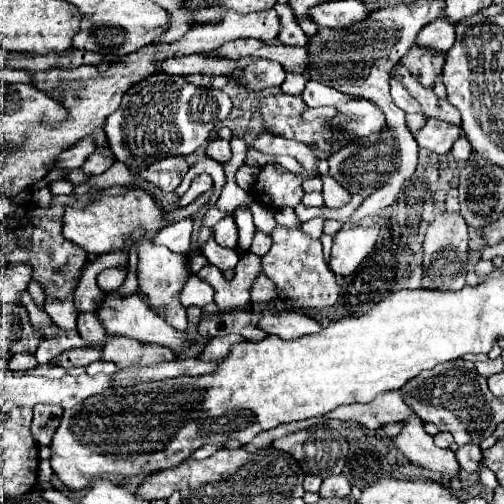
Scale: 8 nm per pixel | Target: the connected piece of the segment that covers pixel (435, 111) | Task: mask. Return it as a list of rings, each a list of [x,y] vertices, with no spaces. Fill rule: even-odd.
[[[398,65],[396,73],[398,73],[398,77],[402,77],[410,95],[414,95],[416,101],[422,105],[422,111],[426,117],[454,123],[456,127],[460,127],[460,113],[448,101],[438,99],[432,89],[422,89],[422,85],[418,81],[414,81],[414,77],[410,77],[410,71],[404,65]]]

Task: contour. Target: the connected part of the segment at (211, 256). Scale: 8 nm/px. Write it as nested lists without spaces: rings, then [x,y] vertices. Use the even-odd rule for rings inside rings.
[[[213,236],[205,243],[201,249],[201,253],[207,258],[209,263],[216,265],[222,271],[234,269],[236,263],[238,263],[238,259],[240,259],[236,251],[218,245]]]

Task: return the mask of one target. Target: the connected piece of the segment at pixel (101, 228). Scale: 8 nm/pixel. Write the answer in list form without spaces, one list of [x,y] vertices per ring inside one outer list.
[[[136,189],[128,191],[126,195],[110,197],[110,195],[100,195],[98,201],[92,201],[86,209],[72,209],[68,207],[64,213],[64,237],[80,245],[88,255],[104,255],[110,251],[124,251],[126,239],[136,231],[136,229],[146,229],[146,231],[158,231],[164,227],[164,211],[158,207],[158,203],[152,199],[150,193]]]

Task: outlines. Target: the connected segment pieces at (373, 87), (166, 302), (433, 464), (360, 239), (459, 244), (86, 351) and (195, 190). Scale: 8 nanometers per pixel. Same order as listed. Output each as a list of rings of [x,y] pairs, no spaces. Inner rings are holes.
[[[418,1],[418,5],[412,5],[410,9],[378,9],[378,11],[370,13],[364,21],[348,25],[348,27],[338,27],[338,29],[318,27],[316,35],[308,39],[306,67],[308,67],[310,79],[330,85],[342,93],[376,101],[376,105],[386,115],[386,125],[390,125],[390,129],[394,129],[394,135],[398,137],[398,149],[400,149],[400,157],[402,157],[400,169],[390,175],[390,181],[384,185],[384,189],[374,191],[374,195],[364,199],[354,215],[350,217],[350,221],[348,221],[350,225],[360,225],[360,219],[367,219],[367,215],[372,215],[372,213],[392,205],[396,201],[396,195],[398,195],[404,179],[408,179],[416,169],[418,143],[406,129],[404,111],[390,97],[388,77],[390,77],[390,69],[396,63],[400,63],[400,59],[414,45],[418,31],[424,25],[428,25],[430,21],[442,17],[442,5],[444,5],[444,1]]]
[[[150,239],[142,241],[140,249],[138,249],[138,293],[142,297],[146,297],[148,305],[160,315],[164,317],[170,325],[174,325],[176,331],[184,331],[186,329],[186,309],[180,303],[180,291],[184,287],[184,283],[190,277],[190,267],[188,267],[188,257],[180,255],[180,253],[172,253],[170,249],[162,247],[162,245],[154,245]]]
[[[414,415],[406,419],[404,433],[400,433],[396,439],[396,447],[414,463],[420,467],[426,467],[430,471],[438,471],[450,477],[450,485],[458,491],[462,487],[458,473],[460,473],[460,463],[456,461],[454,451],[450,449],[440,449],[434,445],[432,435],[428,435],[422,427],[422,421]]]
[[[344,225],[332,245],[332,255],[328,261],[328,267],[334,275],[352,275],[356,267],[362,263],[362,259],[374,249],[378,241],[378,227],[366,229],[366,227],[350,227]]]
[[[442,213],[430,225],[424,239],[424,277],[422,289],[438,291],[460,291],[466,285],[468,273],[468,231],[466,221],[458,213]]]
[[[84,347],[84,349],[70,349],[70,351],[64,351],[60,357],[60,365],[64,369],[70,369],[70,365],[82,365],[82,367],[88,367],[90,363],[94,361],[100,361],[102,359],[102,349],[100,347]]]
[[[202,173],[202,175],[194,177],[194,181],[192,181],[190,187],[188,187],[188,191],[186,191],[182,197],[178,197],[176,205],[178,205],[178,207],[186,207],[186,205],[190,205],[200,193],[212,189],[212,185],[214,185],[214,181],[212,181],[212,177],[210,177],[208,173]]]

